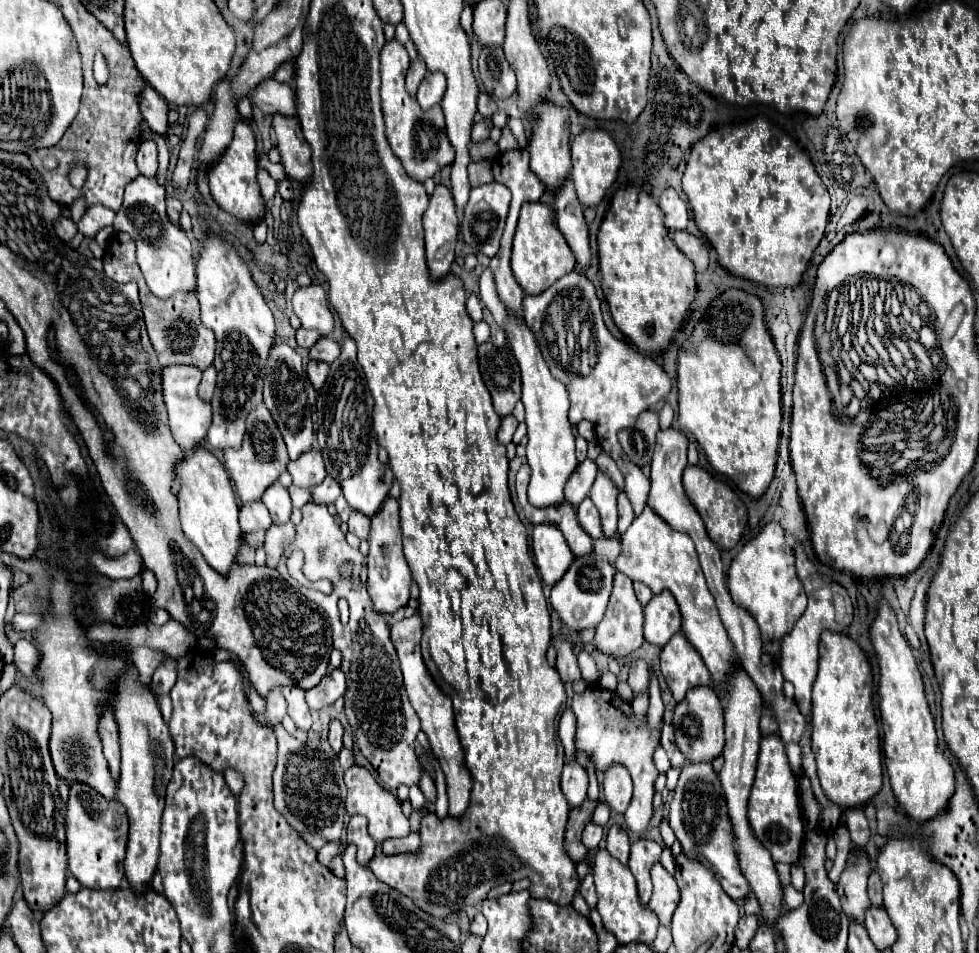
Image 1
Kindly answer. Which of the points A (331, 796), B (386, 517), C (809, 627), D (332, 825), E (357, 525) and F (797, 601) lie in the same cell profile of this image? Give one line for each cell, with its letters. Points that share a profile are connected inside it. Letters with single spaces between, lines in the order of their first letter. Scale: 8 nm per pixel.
A D
B
C
E
F

